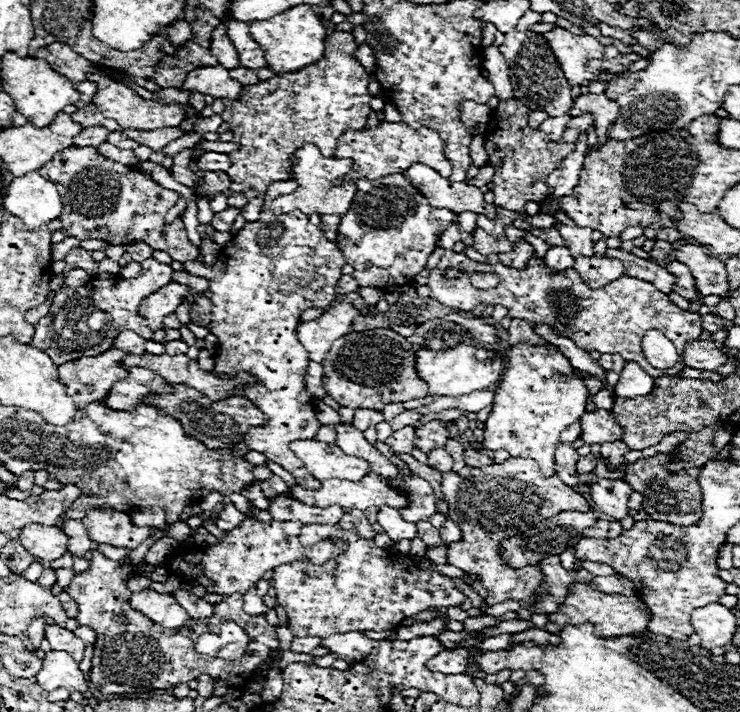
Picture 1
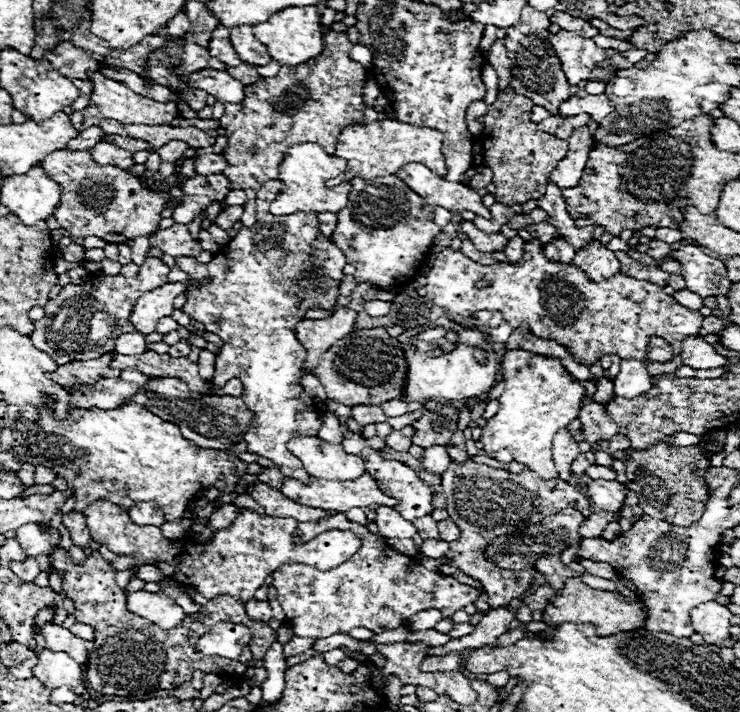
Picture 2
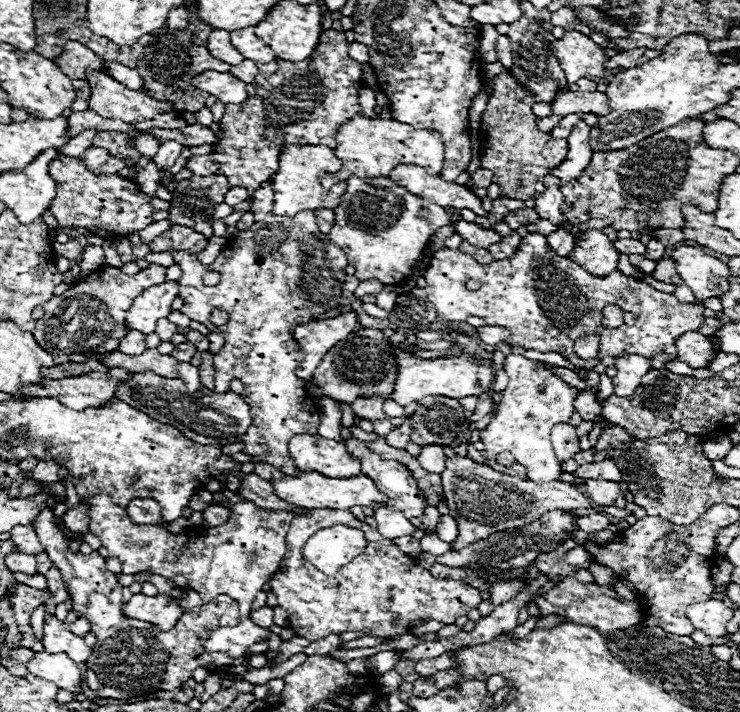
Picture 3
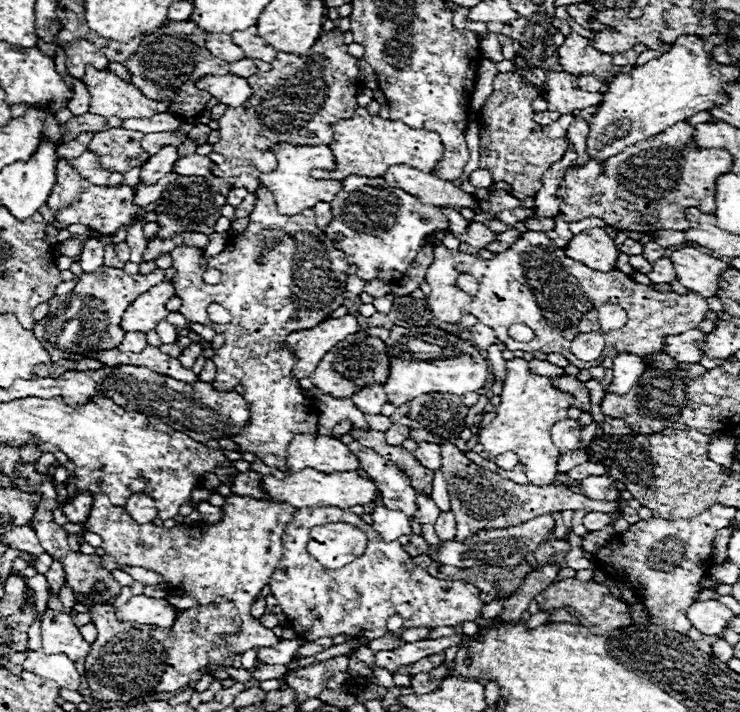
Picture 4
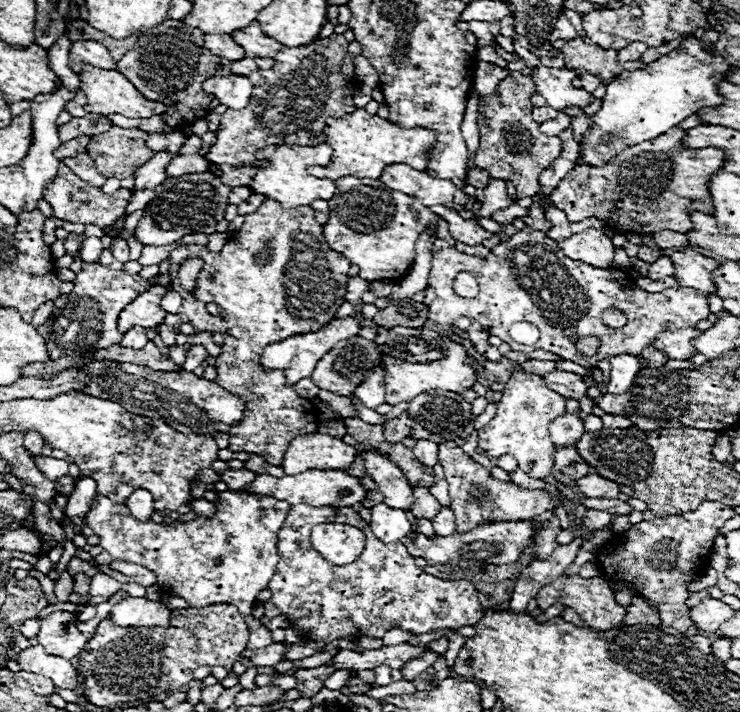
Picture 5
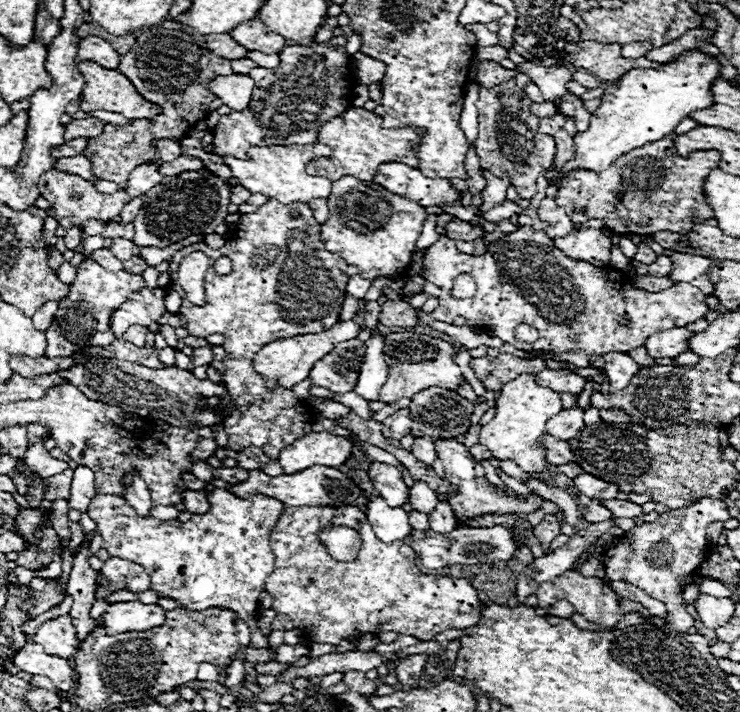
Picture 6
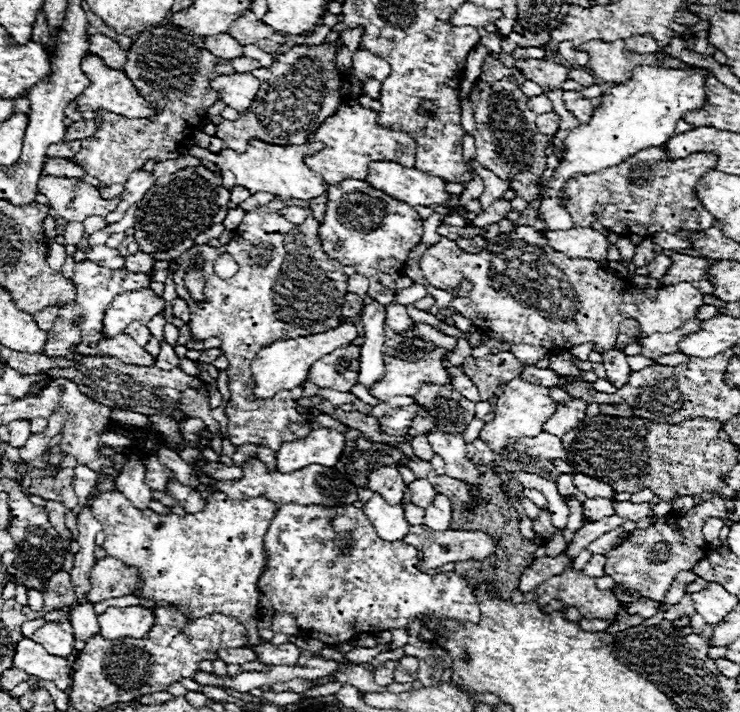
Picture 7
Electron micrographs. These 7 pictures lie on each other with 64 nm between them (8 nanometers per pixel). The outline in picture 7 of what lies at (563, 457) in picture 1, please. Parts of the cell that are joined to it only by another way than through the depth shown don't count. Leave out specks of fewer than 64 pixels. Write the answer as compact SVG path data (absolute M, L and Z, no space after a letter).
M570 398L568 402L558 404L558 412L550 416L550 420L544 424L544 430L554 436L564 436L584 420L586 408L588 408L588 402L580 398Z

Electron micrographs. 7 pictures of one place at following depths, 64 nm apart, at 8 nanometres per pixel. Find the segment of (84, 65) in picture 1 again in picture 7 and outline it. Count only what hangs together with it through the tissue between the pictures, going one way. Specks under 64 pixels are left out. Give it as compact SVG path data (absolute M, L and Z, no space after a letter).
M104 34L90 36L90 50L88 50L88 54L100 56L106 62L106 66L116 68L116 70L120 70L126 64L126 56L128 56L128 52L122 50L118 42L114 42L112 38L108 38Z

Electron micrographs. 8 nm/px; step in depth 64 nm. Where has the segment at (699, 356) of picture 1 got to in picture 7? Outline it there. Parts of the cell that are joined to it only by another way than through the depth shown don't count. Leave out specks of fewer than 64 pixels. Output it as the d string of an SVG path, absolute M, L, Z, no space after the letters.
M678 328L678 330L672 330L672 332L654 332L642 340L638 340L640 348L642 348L642 354L646 358L658 358L662 354L672 354L672 352L678 352L678 344L684 340L684 332Z

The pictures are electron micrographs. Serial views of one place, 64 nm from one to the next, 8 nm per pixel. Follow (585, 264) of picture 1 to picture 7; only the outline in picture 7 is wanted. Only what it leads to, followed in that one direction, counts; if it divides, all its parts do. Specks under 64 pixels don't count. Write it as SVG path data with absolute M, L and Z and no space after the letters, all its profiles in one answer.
M570 228L570 230L542 230L550 248L558 248L558 252L566 256L586 256L588 260L602 262L606 258L608 240L604 234L592 228Z

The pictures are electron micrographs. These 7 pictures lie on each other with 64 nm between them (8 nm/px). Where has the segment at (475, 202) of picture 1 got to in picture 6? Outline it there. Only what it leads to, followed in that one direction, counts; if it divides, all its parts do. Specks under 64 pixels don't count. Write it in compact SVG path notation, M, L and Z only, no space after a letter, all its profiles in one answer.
M398 162L382 164L374 176L374 182L384 186L388 192L406 196L422 206L446 206L462 198L460 192L450 188L450 180L428 178L418 168Z

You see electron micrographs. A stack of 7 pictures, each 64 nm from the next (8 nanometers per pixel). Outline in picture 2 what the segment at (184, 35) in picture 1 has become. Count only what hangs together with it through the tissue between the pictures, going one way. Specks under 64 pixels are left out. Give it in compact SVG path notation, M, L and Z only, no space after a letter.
M178 12L178 16L174 16L174 20L170 20L170 24L166 24L166 32L172 38L180 38L190 30L190 20L184 12Z

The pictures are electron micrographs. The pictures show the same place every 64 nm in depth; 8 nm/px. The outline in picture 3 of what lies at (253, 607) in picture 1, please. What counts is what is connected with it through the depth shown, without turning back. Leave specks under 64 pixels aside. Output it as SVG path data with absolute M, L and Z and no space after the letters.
M264 606L264 608L258 610L258 612L252 612L250 616L252 616L254 624L258 624L258 626L262 626L262 628L272 628L272 626L274 626L274 610L268 608L268 606Z

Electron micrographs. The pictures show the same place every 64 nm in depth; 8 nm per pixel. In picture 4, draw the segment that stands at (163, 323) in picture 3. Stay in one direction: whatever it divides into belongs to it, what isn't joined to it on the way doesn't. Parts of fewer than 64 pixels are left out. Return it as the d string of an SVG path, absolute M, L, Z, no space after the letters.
M162 320L162 324L158 324L156 332L158 332L158 336L160 336L160 342L162 342L162 344L174 344L174 342L176 342L178 332L176 332L176 328L174 328L172 324L168 324L166 320Z

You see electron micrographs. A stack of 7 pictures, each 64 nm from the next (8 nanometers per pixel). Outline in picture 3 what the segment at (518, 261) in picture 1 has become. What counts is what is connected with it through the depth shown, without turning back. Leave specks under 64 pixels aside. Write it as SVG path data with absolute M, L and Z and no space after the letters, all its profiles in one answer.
M512 232L510 236L504 236L498 244L492 244L490 248L488 248L488 252L498 260L498 258L510 258L514 252L516 252L516 248L520 246L520 236L516 234L516 232Z

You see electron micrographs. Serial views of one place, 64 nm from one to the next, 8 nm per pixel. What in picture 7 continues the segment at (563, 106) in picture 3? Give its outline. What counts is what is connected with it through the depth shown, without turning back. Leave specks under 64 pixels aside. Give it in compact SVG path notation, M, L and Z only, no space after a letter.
M518 60L516 68L528 78L534 80L536 84L540 84L542 88L560 88L562 82L568 80L568 68L548 62L548 60Z

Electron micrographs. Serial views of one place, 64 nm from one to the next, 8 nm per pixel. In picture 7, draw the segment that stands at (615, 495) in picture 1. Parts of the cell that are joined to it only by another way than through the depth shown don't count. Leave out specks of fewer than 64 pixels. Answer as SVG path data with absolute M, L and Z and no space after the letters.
M574 474L574 486L588 498L614 498L614 494L616 494L608 484L594 480L586 474Z

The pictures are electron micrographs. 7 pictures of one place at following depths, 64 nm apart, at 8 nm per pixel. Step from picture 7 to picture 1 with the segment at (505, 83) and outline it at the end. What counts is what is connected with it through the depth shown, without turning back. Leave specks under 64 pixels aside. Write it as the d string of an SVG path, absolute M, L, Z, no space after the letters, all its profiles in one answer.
M516 98L500 100L490 112L488 128L484 132L484 148L488 152L488 164L494 168L494 204L506 210L522 212L528 200L540 202L548 194L546 178L558 168L558 164L574 150L570 142L552 142L544 132L528 124L528 108Z

